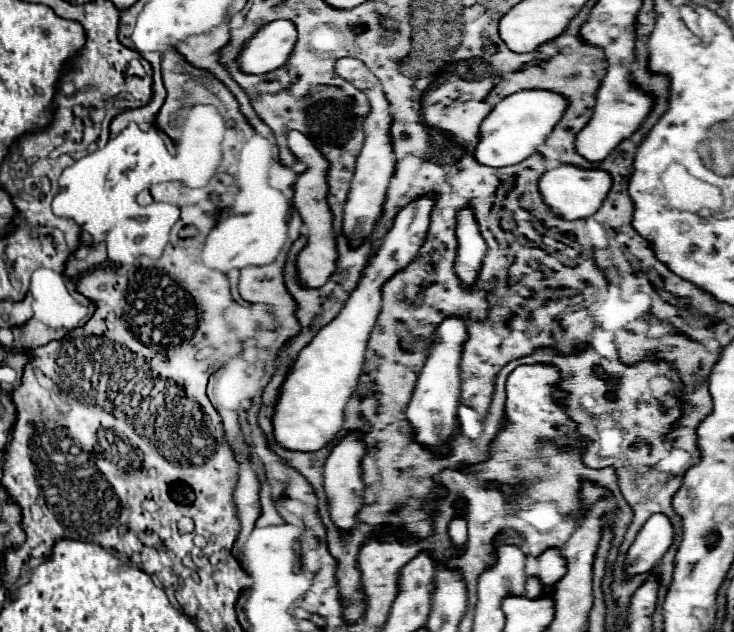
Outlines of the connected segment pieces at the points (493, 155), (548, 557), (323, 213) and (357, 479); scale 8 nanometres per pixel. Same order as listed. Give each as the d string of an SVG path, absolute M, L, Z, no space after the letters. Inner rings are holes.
M523 90L503 98L479 126L479 142L473 152L475 160L491 168L505 168L523 162L547 140L565 110L567 100L549 90Z
M557 548L547 550L533 562L535 562L535 576L539 576L543 584L555 584L567 572L565 558L561 556L561 550L557 550Z
M291 130L287 134L287 144L289 144L289 150L295 154L295 158L301 164L305 164L305 170L301 174L297 174L295 196L293 196L293 206L301 214L305 236L307 236L305 248L297 254L297 280L303 288L321 288L331 278L331 274L335 272L335 264L337 264L337 250L335 250L335 236L333 236L333 214L325 200L325 196L327 196L325 174L327 174L329 164L321 156L321 152L311 144L311 140L297 130Z
M347 434L337 446L333 446L327 462L325 462L325 496L329 506L329 516L335 528L341 532L349 532L357 524L357 514L363 506L363 472L361 472L361 460L365 454L365 444L361 440L361 434Z

